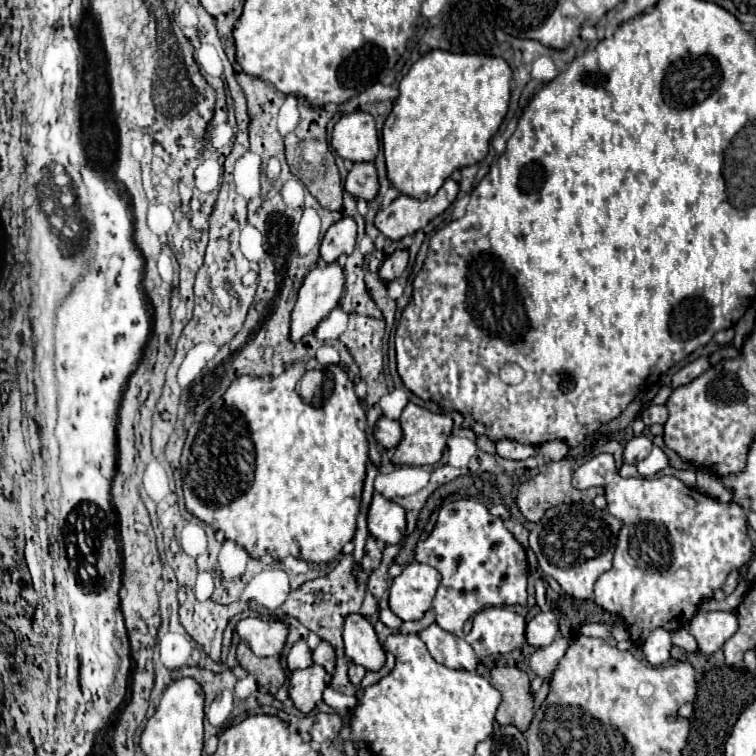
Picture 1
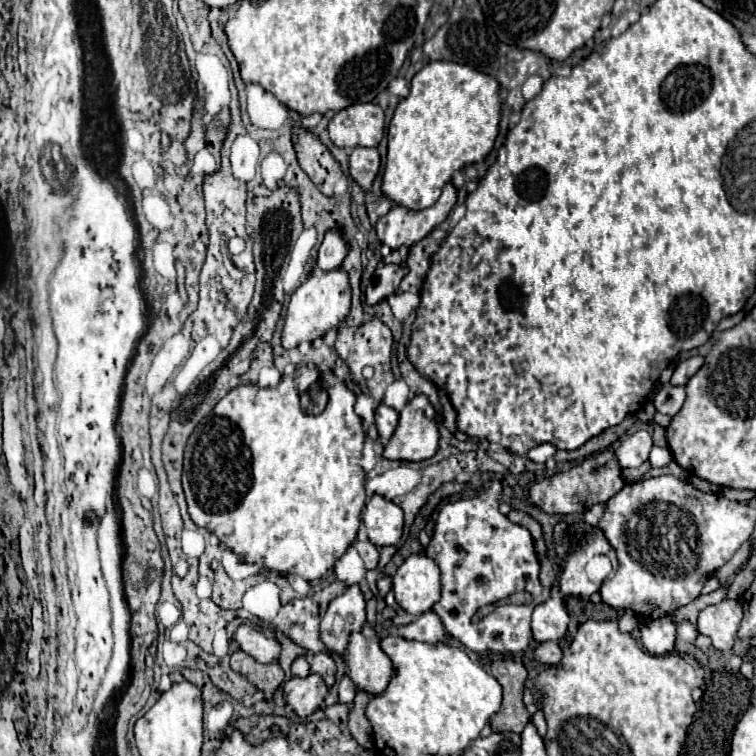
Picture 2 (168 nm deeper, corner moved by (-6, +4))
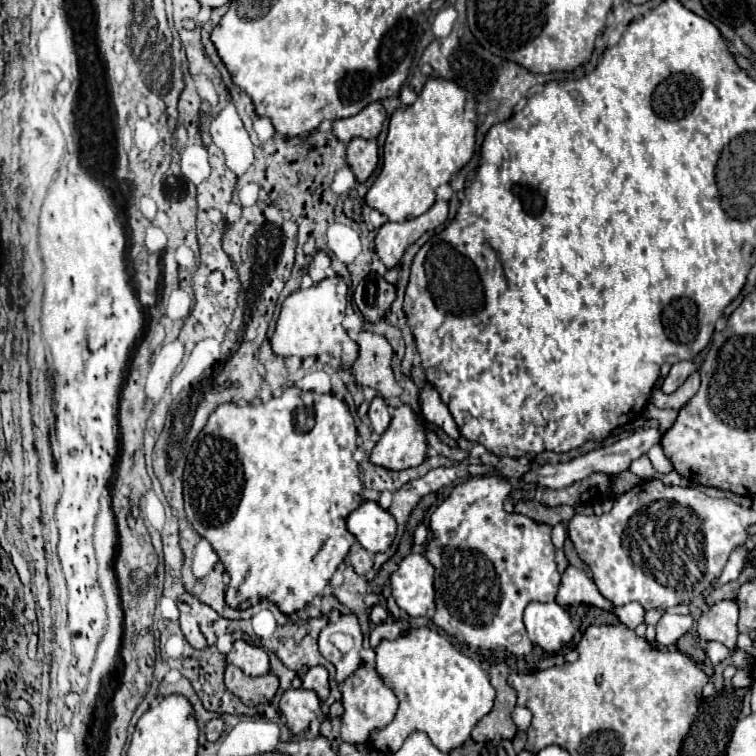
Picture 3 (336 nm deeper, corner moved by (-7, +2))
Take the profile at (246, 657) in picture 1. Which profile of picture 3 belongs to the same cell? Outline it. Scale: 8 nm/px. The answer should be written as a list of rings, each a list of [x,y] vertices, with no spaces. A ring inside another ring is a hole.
[[[227,666],[225,668],[225,686],[231,694],[235,694],[243,704],[247,706],[257,706],[271,702],[279,688],[279,678],[269,672],[263,676],[245,676],[239,668]]]

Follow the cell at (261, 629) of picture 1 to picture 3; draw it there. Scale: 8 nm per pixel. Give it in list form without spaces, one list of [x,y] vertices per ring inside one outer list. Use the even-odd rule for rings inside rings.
[[[237,640],[233,650],[227,654],[227,664],[237,666],[247,676],[263,676],[269,672],[269,656],[263,648],[253,646],[245,640]]]

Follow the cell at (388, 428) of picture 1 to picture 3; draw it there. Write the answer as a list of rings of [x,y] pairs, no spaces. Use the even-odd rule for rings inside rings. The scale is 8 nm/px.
[[[375,396],[373,402],[371,402],[371,406],[369,406],[369,422],[371,422],[371,428],[377,434],[383,434],[385,428],[389,426],[389,422],[391,422],[387,404],[385,404],[385,400],[381,396]]]

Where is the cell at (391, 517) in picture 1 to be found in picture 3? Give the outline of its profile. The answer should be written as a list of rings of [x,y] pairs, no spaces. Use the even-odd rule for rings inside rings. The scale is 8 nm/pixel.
[[[363,502],[347,516],[347,530],[367,552],[377,554],[391,546],[397,534],[397,524],[395,518],[377,502]]]

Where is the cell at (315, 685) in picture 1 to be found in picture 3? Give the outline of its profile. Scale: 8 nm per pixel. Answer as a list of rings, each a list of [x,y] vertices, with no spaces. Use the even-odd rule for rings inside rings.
[[[291,688],[283,692],[279,710],[281,710],[281,716],[285,718],[285,726],[293,736],[299,736],[301,732],[305,732],[311,720],[315,720],[321,714],[317,694],[305,688],[297,688],[297,690]]]

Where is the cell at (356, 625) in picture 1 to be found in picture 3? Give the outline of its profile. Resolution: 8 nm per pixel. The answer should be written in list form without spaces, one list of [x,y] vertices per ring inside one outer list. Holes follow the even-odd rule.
[[[359,666],[357,672],[353,672],[341,686],[341,702],[343,702],[343,718],[341,718],[341,738],[347,742],[347,744],[367,744],[369,740],[369,734],[373,730],[379,730],[379,728],[385,728],[395,712],[397,712],[397,696],[383,684],[383,680],[377,676],[375,668],[373,666]]]

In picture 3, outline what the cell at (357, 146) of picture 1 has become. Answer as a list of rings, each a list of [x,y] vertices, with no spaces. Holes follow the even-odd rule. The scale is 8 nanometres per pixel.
[[[371,102],[365,106],[359,114],[349,118],[339,118],[333,122],[333,134],[341,142],[349,142],[353,138],[367,138],[375,140],[381,132],[381,126],[385,122],[385,108],[381,102]]]

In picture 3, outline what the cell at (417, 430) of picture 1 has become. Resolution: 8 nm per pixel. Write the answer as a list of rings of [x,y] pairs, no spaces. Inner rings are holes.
[[[399,406],[381,434],[379,442],[371,450],[369,460],[375,466],[391,468],[391,470],[407,470],[419,466],[425,460],[427,438],[425,428],[415,418],[409,406]]]

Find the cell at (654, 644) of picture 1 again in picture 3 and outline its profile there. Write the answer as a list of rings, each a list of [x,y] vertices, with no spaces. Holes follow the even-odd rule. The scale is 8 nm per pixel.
[[[665,612],[657,622],[657,642],[663,646],[673,646],[691,626],[693,626],[691,616],[677,616]]]

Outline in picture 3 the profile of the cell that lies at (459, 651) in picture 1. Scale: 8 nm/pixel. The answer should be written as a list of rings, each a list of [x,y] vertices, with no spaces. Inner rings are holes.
[[[389,620],[389,622],[383,622],[379,626],[373,626],[371,636],[369,636],[371,648],[377,648],[377,644],[381,640],[395,640],[397,636],[403,634],[405,628],[409,628],[409,624],[407,622],[397,622],[397,620]]]

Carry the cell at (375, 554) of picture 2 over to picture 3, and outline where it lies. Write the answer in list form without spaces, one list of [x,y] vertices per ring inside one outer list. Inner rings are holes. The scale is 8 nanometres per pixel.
[[[357,548],[349,552],[349,562],[359,576],[365,576],[373,568],[373,556],[365,548]]]

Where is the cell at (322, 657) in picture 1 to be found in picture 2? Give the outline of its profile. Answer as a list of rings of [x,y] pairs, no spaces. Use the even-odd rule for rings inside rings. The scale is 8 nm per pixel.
[[[328,652],[314,654],[310,658],[310,672],[316,672],[316,674],[324,676],[324,682],[328,686],[332,686],[334,680],[336,680],[336,662],[334,662],[334,658]]]

